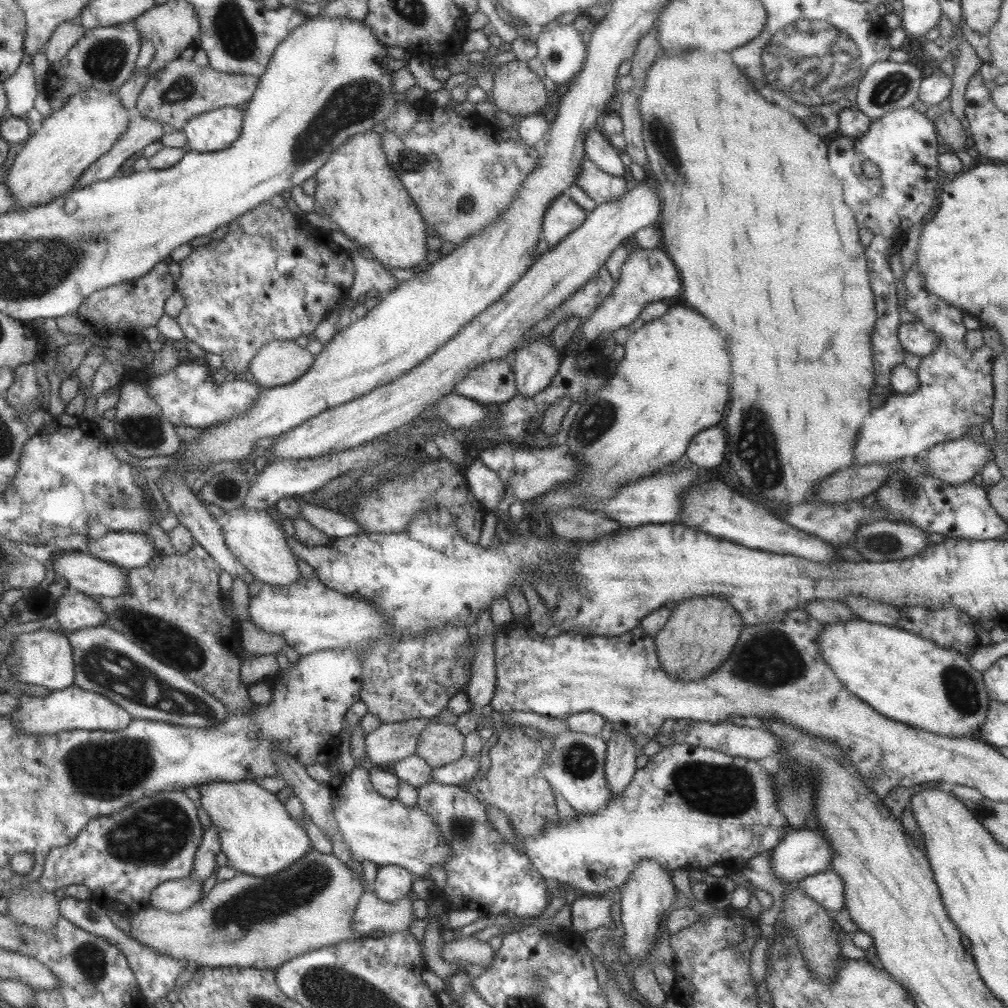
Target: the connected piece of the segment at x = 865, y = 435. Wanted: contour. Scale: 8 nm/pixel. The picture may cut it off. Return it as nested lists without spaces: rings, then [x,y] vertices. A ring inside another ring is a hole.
[[[914,265],[905,273],[903,282],[908,289],[905,307],[937,334],[939,346],[932,355],[921,358],[916,371],[919,376],[916,392],[893,392],[885,405],[872,409],[863,420],[853,450],[856,465],[891,464],[916,458],[941,442],[968,435],[974,425],[982,428],[986,418],[993,415],[993,350],[986,344],[978,350],[968,350],[963,343],[968,332],[962,323],[966,312],[924,290],[923,280]]]

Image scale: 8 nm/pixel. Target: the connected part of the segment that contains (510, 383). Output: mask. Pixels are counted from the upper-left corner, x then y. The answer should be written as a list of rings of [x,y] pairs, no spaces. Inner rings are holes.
[[[500,359],[488,361],[468,371],[454,392],[482,404],[506,402],[518,394],[513,365]]]

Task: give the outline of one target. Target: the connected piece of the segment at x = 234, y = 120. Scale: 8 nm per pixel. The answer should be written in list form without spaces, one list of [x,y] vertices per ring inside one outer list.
[[[236,106],[218,107],[187,120],[182,131],[192,151],[221,151],[240,136],[243,118]]]

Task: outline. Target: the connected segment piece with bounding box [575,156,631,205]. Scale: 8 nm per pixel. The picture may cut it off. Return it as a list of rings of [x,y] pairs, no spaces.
[[[586,156],[579,165],[581,169],[575,183],[593,198],[597,205],[622,198],[631,186],[629,176],[608,174]]]

